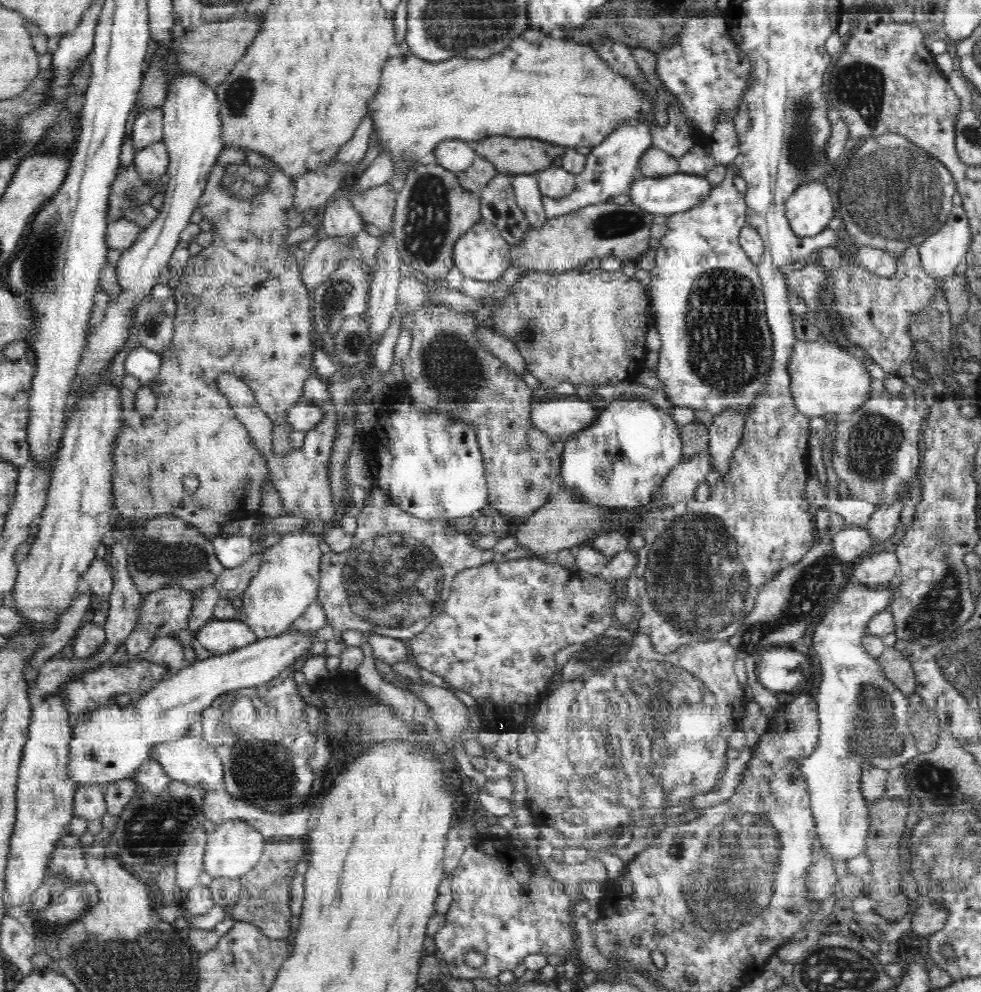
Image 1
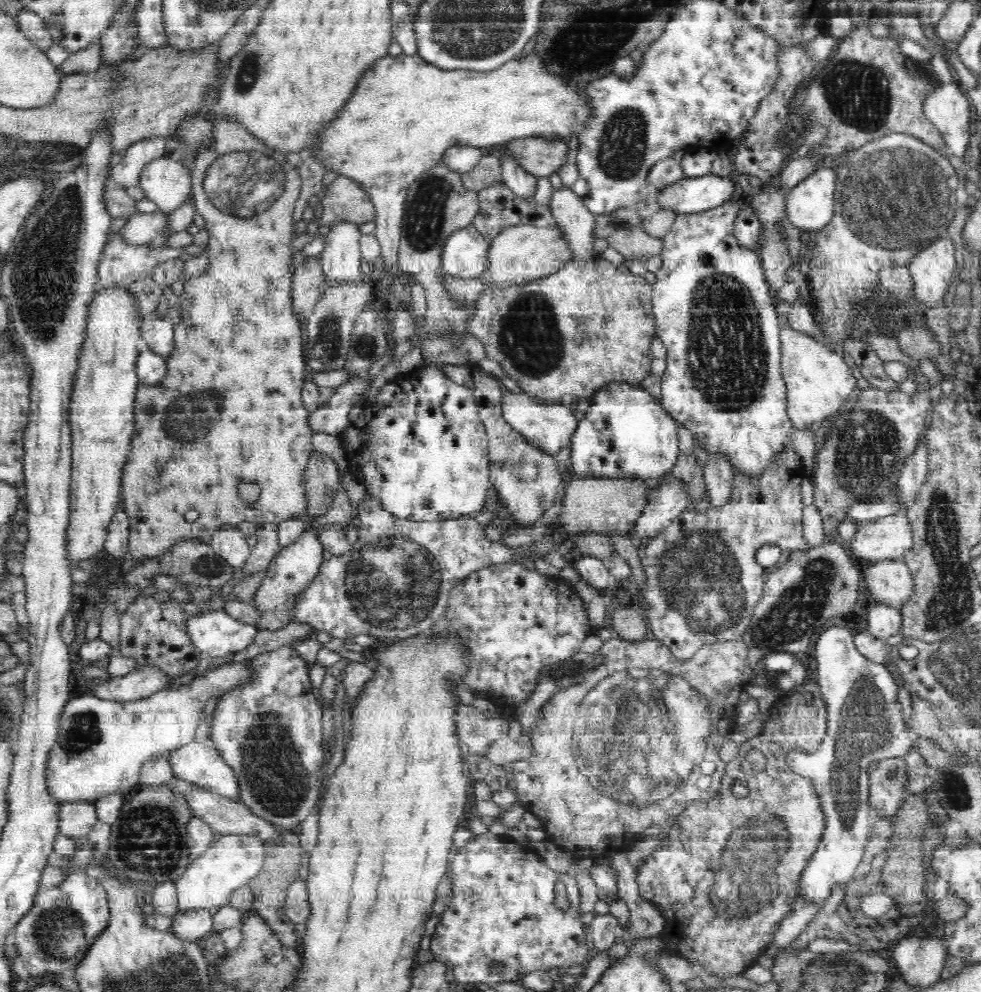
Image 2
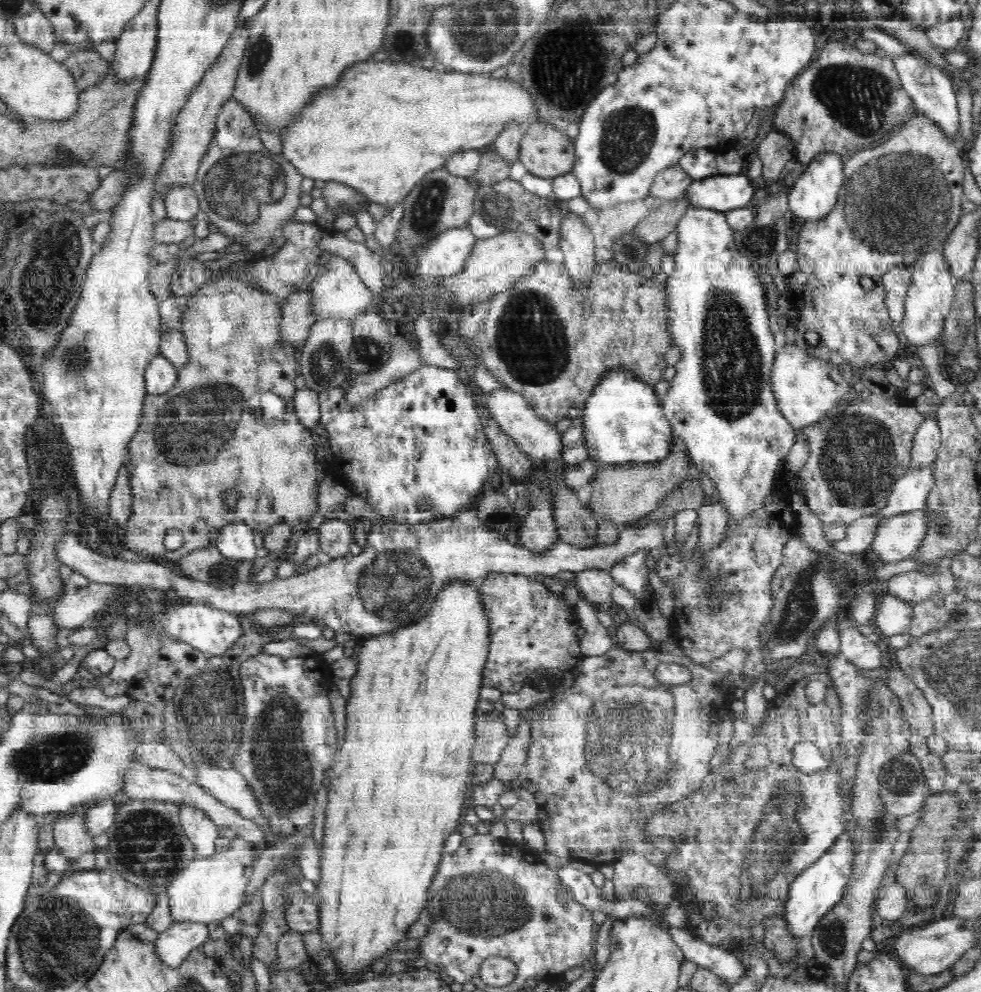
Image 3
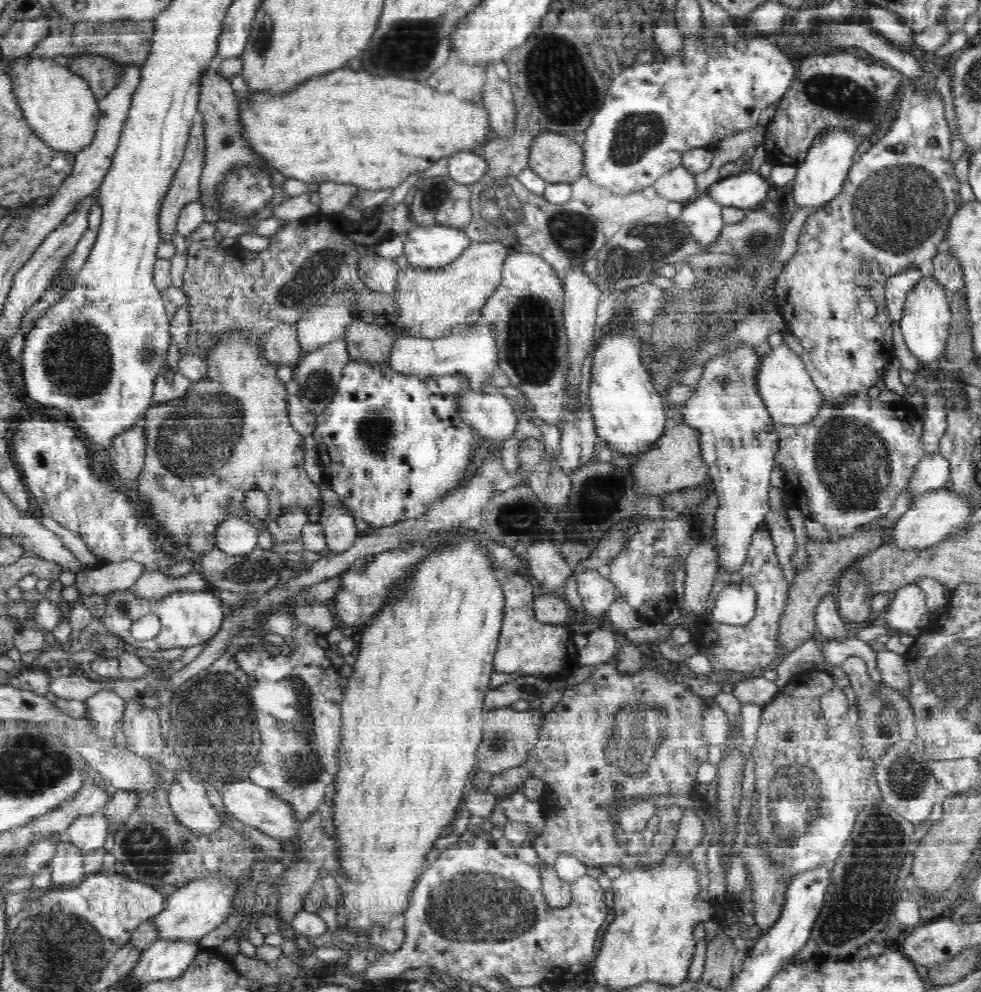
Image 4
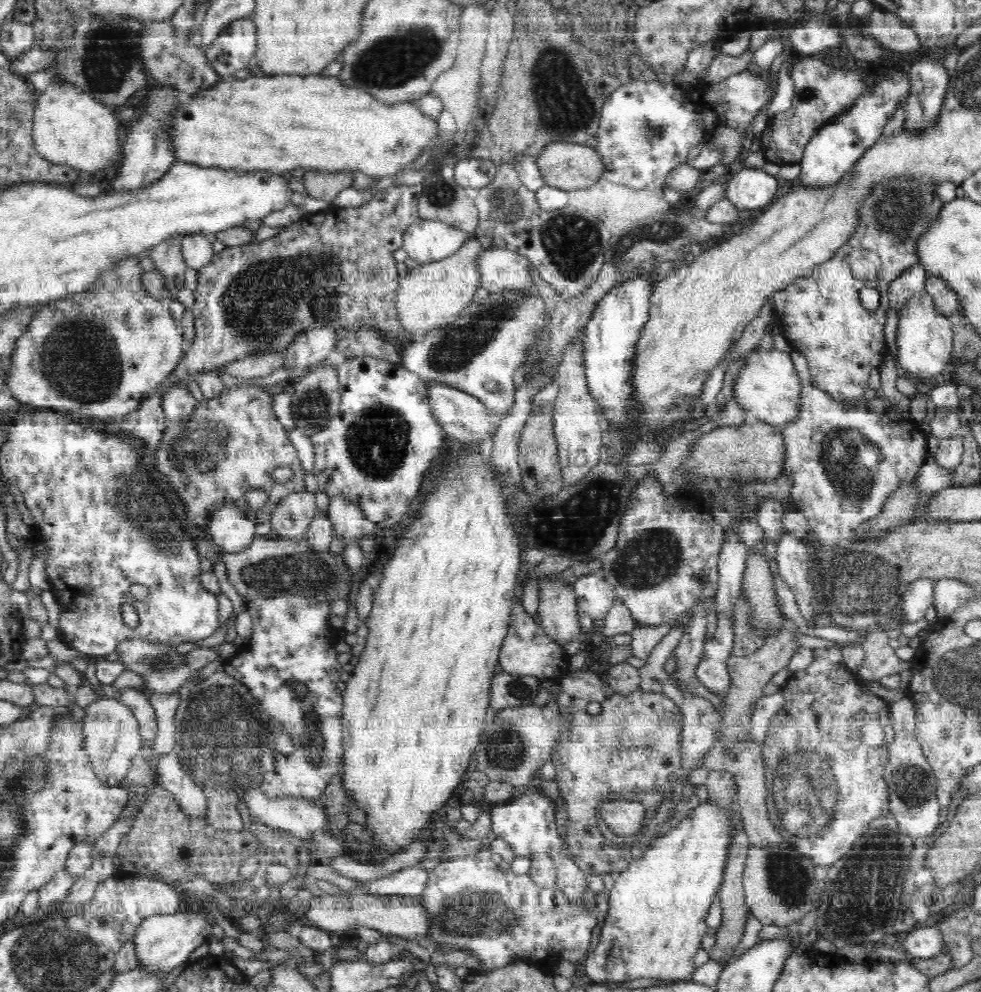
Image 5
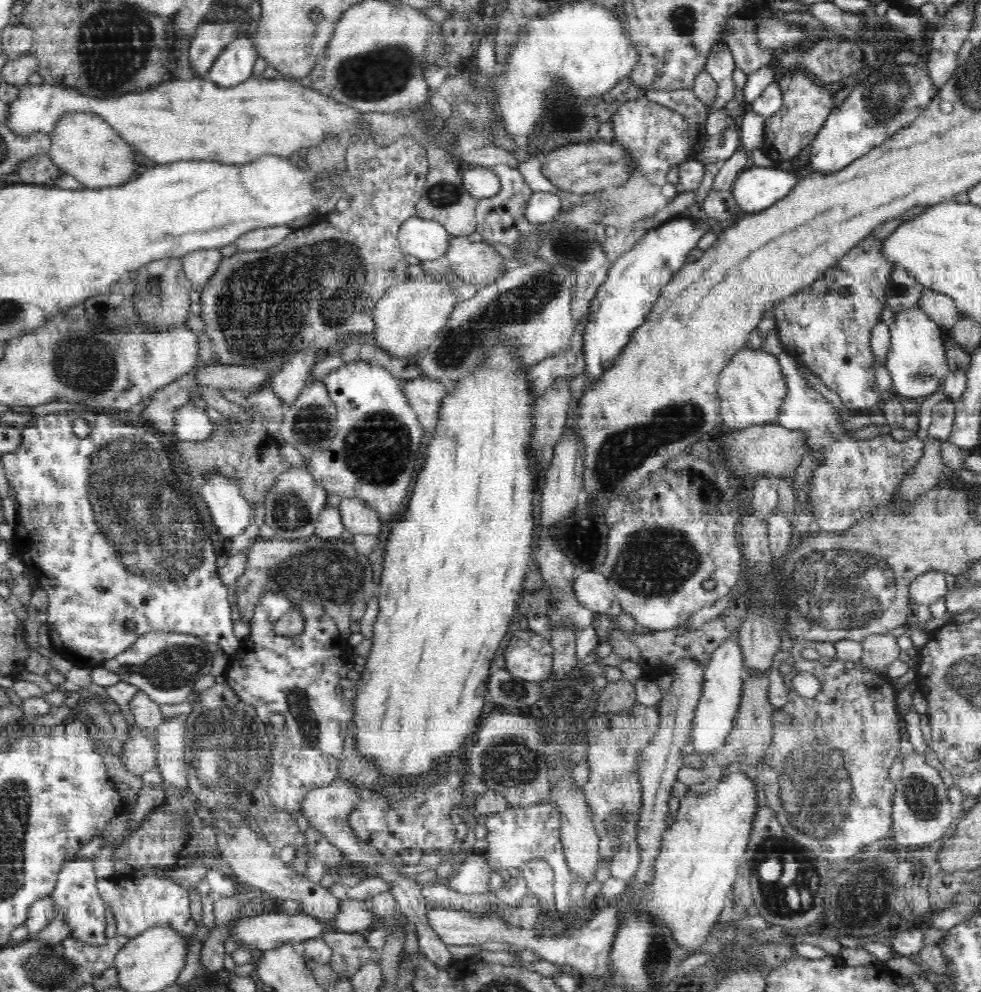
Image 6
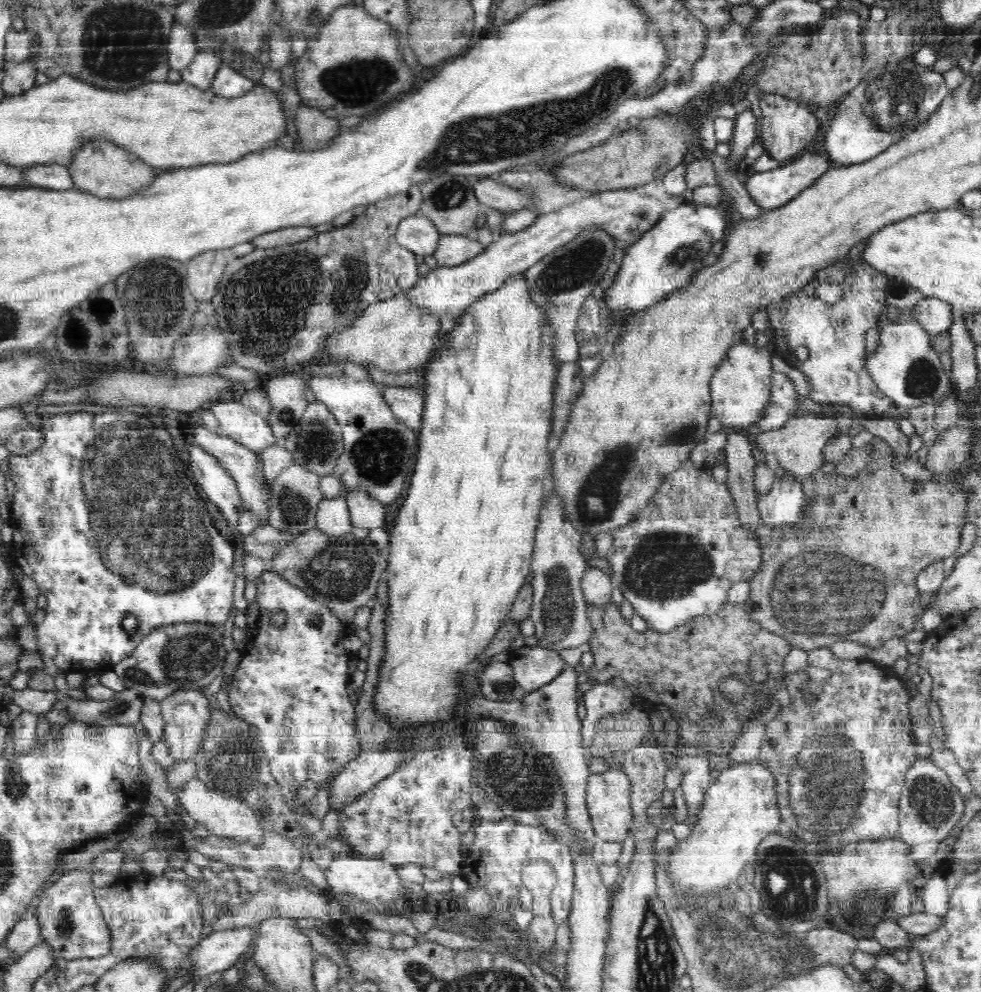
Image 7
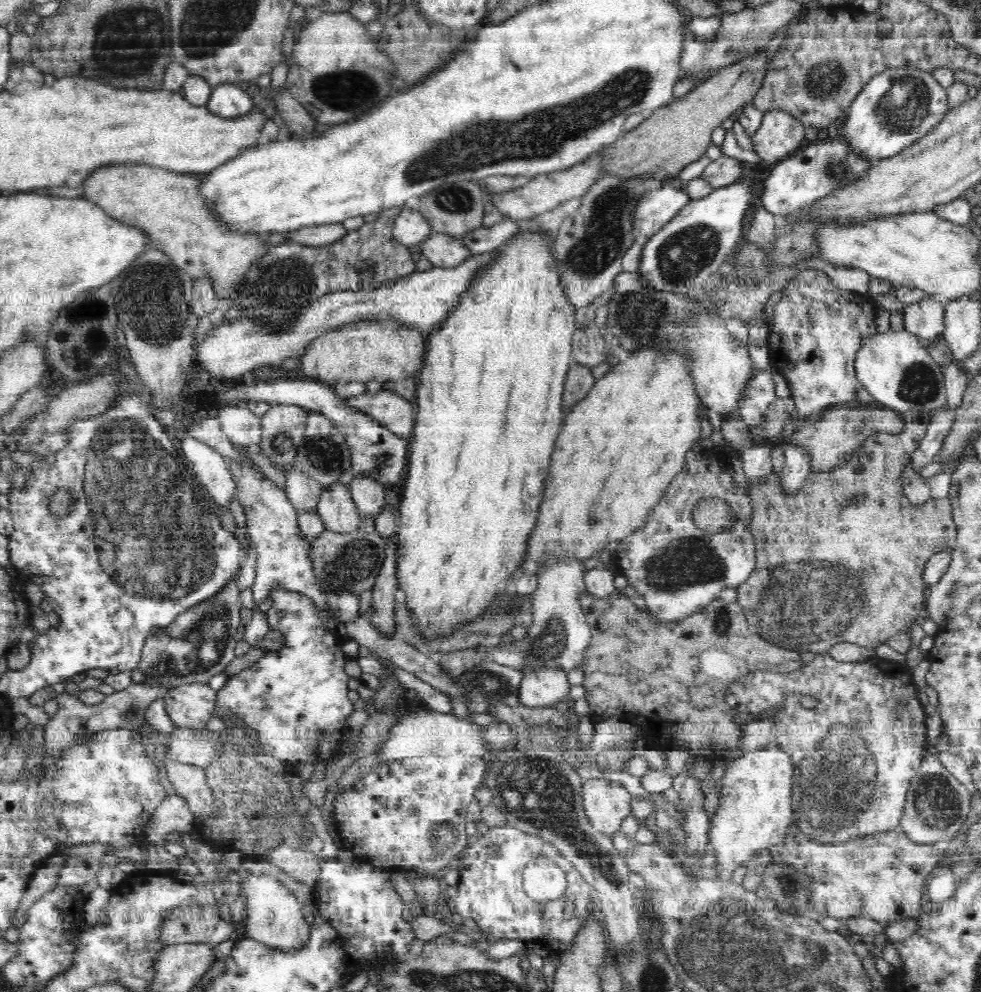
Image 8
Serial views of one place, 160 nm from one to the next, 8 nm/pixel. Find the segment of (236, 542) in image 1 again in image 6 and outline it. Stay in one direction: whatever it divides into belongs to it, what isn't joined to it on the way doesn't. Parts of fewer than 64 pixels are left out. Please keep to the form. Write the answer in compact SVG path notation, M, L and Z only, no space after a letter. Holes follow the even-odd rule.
M208 476L194 494L204 497L213 522L227 541L250 524L253 508L229 478Z

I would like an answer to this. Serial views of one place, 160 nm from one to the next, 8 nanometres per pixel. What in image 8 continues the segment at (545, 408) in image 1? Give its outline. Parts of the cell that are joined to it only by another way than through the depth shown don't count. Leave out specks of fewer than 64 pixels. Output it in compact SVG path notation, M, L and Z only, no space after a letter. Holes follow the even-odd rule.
M381 389L375 394L362 393L353 397L352 403L356 409L370 413L375 420L387 426L396 437L410 440L416 424L416 405L404 400L395 392Z

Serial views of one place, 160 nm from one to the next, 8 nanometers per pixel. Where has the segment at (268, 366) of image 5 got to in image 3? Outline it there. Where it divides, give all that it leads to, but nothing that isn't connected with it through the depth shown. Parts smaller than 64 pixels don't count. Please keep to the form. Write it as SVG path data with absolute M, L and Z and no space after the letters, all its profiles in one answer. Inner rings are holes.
M311 289L305 290L304 293L295 293L292 297L289 297L283 304L283 322L281 326L283 326L283 334L286 342L282 340L282 345L287 346L288 350L294 347L299 353L302 348L302 343L309 338L310 330L315 322L314 315L312 315Z

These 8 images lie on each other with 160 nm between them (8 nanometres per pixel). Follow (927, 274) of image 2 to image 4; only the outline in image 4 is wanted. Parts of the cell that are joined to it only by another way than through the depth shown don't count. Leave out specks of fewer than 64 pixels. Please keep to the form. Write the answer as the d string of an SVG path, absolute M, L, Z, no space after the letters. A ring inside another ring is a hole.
M922 275L906 298L904 314L898 324L906 347L916 356L919 363L935 366L937 359L944 353L952 316L949 301L947 290L934 279L934 275Z

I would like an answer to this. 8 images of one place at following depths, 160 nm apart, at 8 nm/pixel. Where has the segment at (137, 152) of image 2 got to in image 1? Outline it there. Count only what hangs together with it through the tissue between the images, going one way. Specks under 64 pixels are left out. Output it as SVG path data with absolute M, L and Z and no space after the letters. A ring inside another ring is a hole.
M152 108L139 112L132 126L131 143L138 152L152 141L163 140L163 110Z

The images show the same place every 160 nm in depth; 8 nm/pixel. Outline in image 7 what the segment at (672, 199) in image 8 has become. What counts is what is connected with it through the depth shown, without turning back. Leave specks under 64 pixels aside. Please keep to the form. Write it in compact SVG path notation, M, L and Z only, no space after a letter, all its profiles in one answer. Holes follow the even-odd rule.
M616 189L594 193L561 209L540 215L524 230L495 238L472 260L459 264L458 267L436 267L416 281L414 288L402 294L409 294L413 302L423 306L429 314L440 316L442 330L449 327L450 321L460 316L462 310L472 302L500 289L514 275L524 273L530 266L541 261L548 254L556 251L573 240L583 230L598 227L608 231L610 235L620 240L631 242L640 240L644 232L648 232L666 212L666 205L650 196L638 195L630 189Z

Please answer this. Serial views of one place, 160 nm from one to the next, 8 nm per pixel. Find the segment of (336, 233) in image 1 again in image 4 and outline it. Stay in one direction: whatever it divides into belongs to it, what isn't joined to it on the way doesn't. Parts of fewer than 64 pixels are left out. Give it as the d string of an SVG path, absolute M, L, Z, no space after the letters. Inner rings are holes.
M337 290L330 297L321 297L297 323L298 342L303 354L342 338L355 317L356 295L352 290Z

